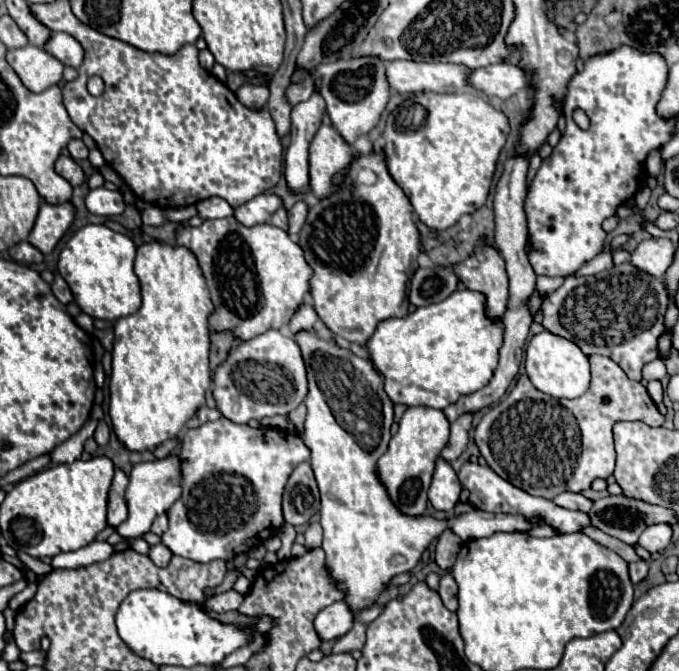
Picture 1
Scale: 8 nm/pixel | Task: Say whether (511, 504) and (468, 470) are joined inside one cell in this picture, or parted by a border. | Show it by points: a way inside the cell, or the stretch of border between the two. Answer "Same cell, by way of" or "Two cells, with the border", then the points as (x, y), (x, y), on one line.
Same cell, by way of (497, 482)

